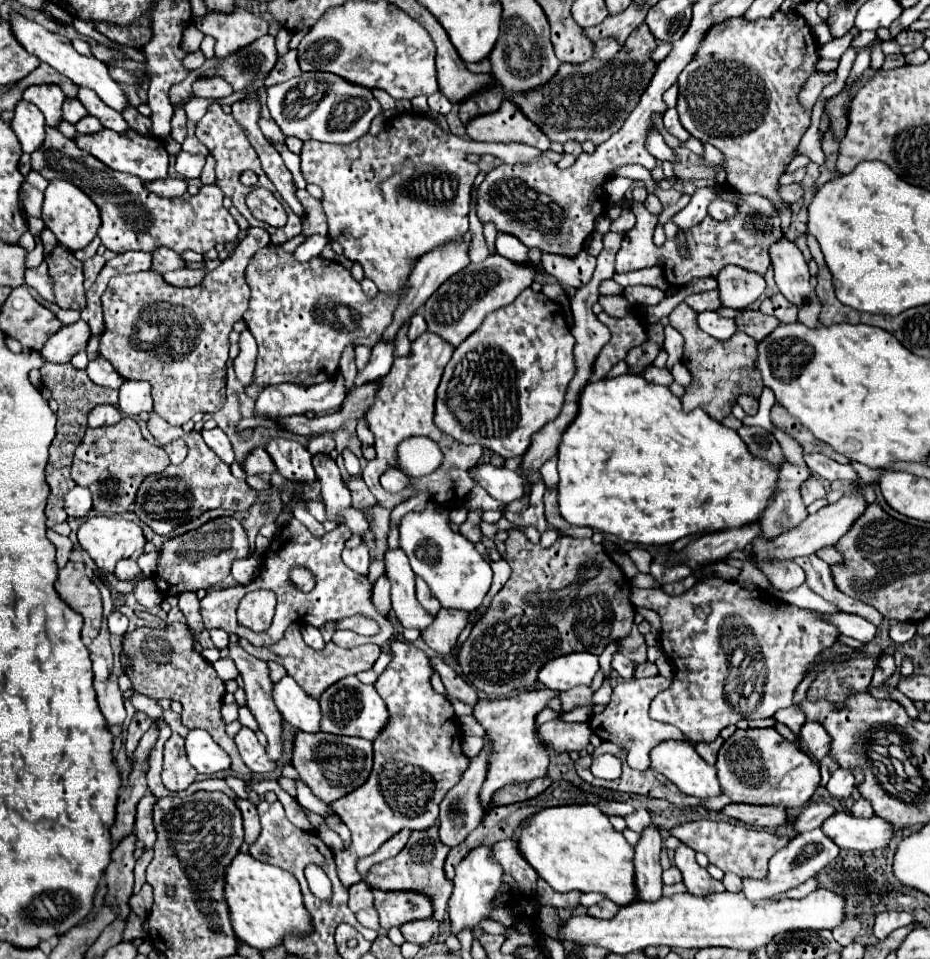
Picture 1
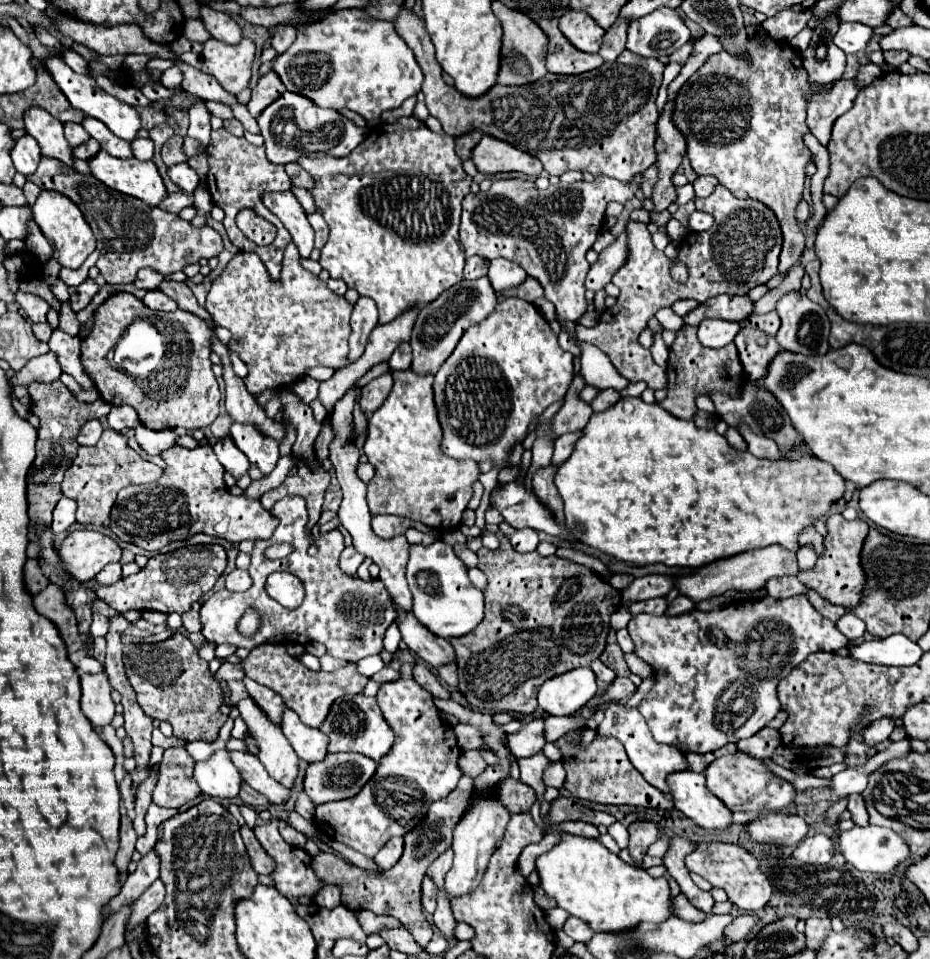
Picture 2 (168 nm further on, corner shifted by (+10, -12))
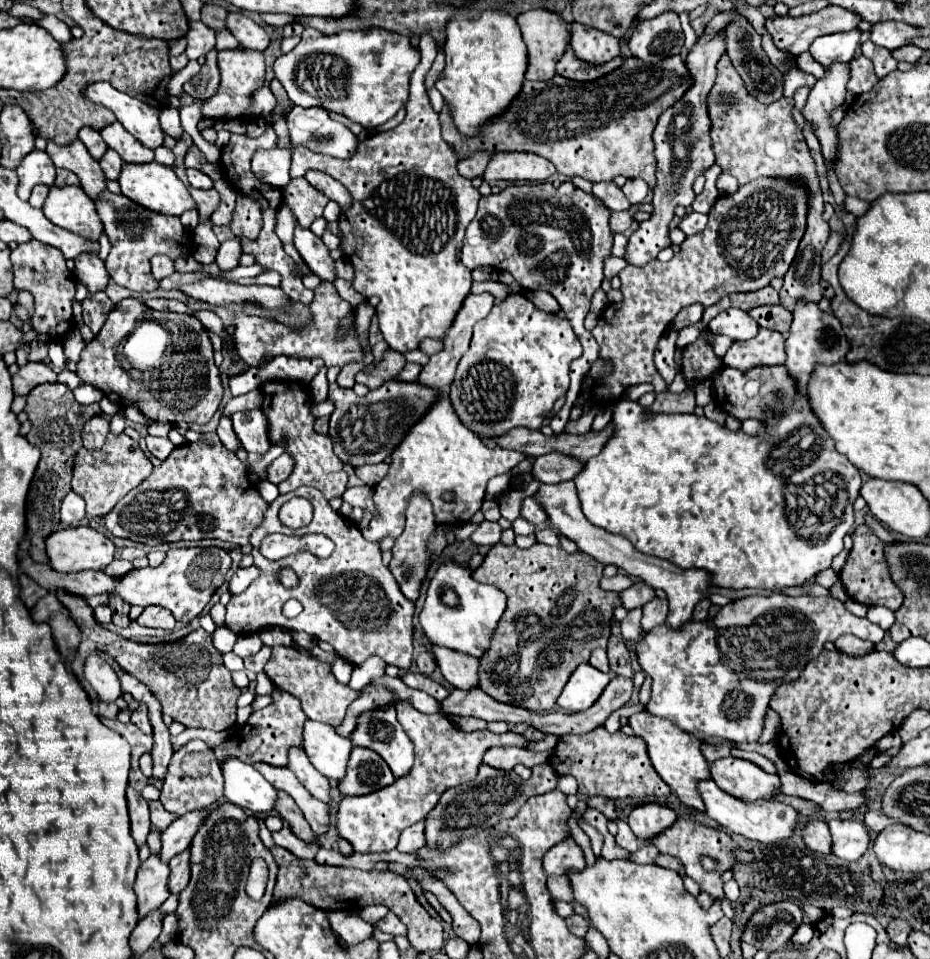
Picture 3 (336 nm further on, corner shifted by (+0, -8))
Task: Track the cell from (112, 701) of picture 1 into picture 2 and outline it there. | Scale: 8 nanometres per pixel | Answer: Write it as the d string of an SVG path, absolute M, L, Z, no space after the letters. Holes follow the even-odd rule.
M105 673L81 675L81 709L95 729L109 725L115 717L115 703L111 699L111 687Z

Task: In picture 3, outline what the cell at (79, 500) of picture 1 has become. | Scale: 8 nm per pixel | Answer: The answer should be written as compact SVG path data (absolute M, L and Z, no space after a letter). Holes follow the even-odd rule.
M67 493L61 503L61 521L67 525L75 525L85 517L85 501L77 493Z

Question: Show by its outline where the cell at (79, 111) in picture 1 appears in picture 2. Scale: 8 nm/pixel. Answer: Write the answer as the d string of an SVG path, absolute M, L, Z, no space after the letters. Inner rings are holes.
M65 123L63 127L65 127L65 139L69 141L71 147L77 147L89 139L87 131L79 123Z

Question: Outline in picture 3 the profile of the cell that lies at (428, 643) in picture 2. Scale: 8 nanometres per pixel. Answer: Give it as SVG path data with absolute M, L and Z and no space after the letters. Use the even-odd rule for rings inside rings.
M431 647L437 665L445 677L447 683L451 683L455 689L469 691L479 685L479 661L475 657L449 651L445 647Z

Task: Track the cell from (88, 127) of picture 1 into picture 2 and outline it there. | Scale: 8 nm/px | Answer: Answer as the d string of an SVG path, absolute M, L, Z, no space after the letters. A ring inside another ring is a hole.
M89 139L87 143L81 143L81 147L73 147L73 155L79 159L91 159L99 151L99 143L95 139Z

